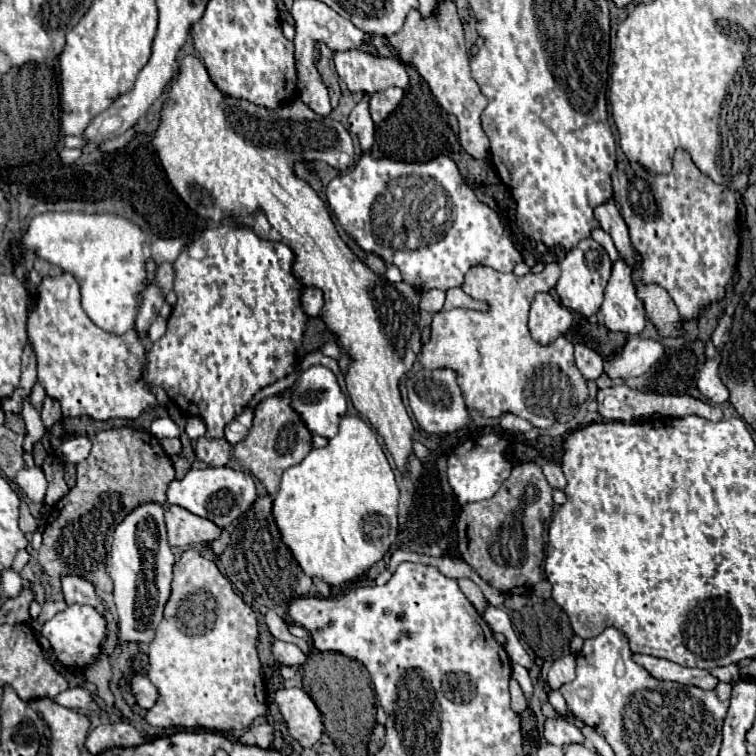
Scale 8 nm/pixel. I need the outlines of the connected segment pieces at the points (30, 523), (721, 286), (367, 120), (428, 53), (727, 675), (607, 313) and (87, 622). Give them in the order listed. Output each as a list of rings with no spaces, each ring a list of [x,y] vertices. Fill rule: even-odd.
[[[21,501],[21,517],[19,517],[19,529],[23,533],[33,533],[37,529],[37,521],[31,517],[29,507],[25,501]]]
[[[677,149],[673,157],[673,171],[669,175],[649,173],[639,163],[617,163],[613,171],[613,199],[629,225],[629,237],[635,253],[641,257],[641,281],[645,285],[657,283],[675,301],[683,321],[697,319],[699,311],[709,303],[725,297],[725,289],[733,279],[739,241],[737,241],[737,199],[727,187],[719,187],[703,175],[685,149]]]
[[[365,95],[363,101],[357,103],[349,115],[349,133],[355,133],[359,137],[361,149],[371,149],[373,135],[375,135],[375,123],[369,115],[367,101],[369,101],[369,95]]]
[[[443,1],[439,5],[437,17],[429,17],[429,19],[421,19],[419,11],[411,11],[407,15],[403,29],[391,35],[389,39],[395,51],[399,53],[399,59],[403,63],[417,67],[421,77],[429,83],[439,105],[459,119],[459,141],[463,149],[475,159],[485,159],[489,155],[489,139],[481,129],[479,117],[487,107],[487,99],[481,93],[475,79],[471,77],[467,49],[463,41],[463,25],[457,15],[455,3]]]
[[[725,665],[725,667],[717,667],[711,671],[719,681],[727,681],[727,683],[735,683],[739,679],[739,669],[737,665]]]
[[[617,259],[613,263],[601,313],[605,317],[605,327],[611,331],[637,335],[645,327],[645,309],[635,295],[631,267],[623,259]]]
[[[71,605],[65,611],[57,613],[51,621],[47,621],[41,627],[43,637],[49,639],[57,659],[67,665],[67,667],[87,667],[93,663],[101,651],[101,645],[105,641],[105,617],[99,615],[93,607],[89,605]]]

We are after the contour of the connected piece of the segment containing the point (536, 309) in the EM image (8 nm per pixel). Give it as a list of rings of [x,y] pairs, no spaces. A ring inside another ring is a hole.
[[[537,293],[529,311],[529,331],[539,345],[549,345],[565,335],[571,327],[573,315],[567,307],[553,301],[549,293]]]

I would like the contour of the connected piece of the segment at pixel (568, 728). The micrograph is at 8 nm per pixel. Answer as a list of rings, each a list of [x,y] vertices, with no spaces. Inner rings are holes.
[[[547,719],[545,721],[545,739],[557,747],[571,745],[571,743],[585,743],[583,733],[575,725],[561,721],[561,719]]]

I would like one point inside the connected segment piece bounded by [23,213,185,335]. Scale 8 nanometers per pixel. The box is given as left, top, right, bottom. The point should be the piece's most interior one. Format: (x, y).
(106, 254)

